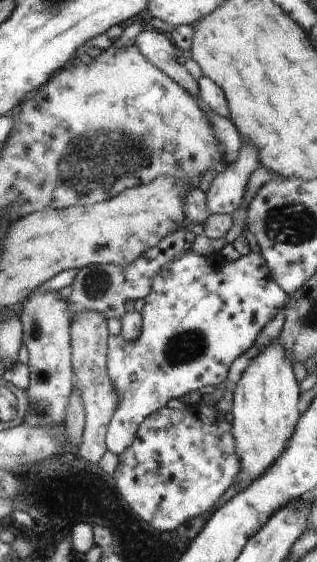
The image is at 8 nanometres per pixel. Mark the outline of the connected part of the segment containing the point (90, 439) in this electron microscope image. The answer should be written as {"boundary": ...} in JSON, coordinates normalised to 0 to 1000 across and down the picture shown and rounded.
{"boundary":[[[293,553],[237,557],[227,573],[227,605],[240,692],[256,696],[268,735],[259,788],[246,797],[243,811],[274,817],[284,824],[309,824],[325,808],[341,802],[334,769],[372,717],[363,692],[338,665],[338,577],[331,577],[331,564],[319,557]]]}

